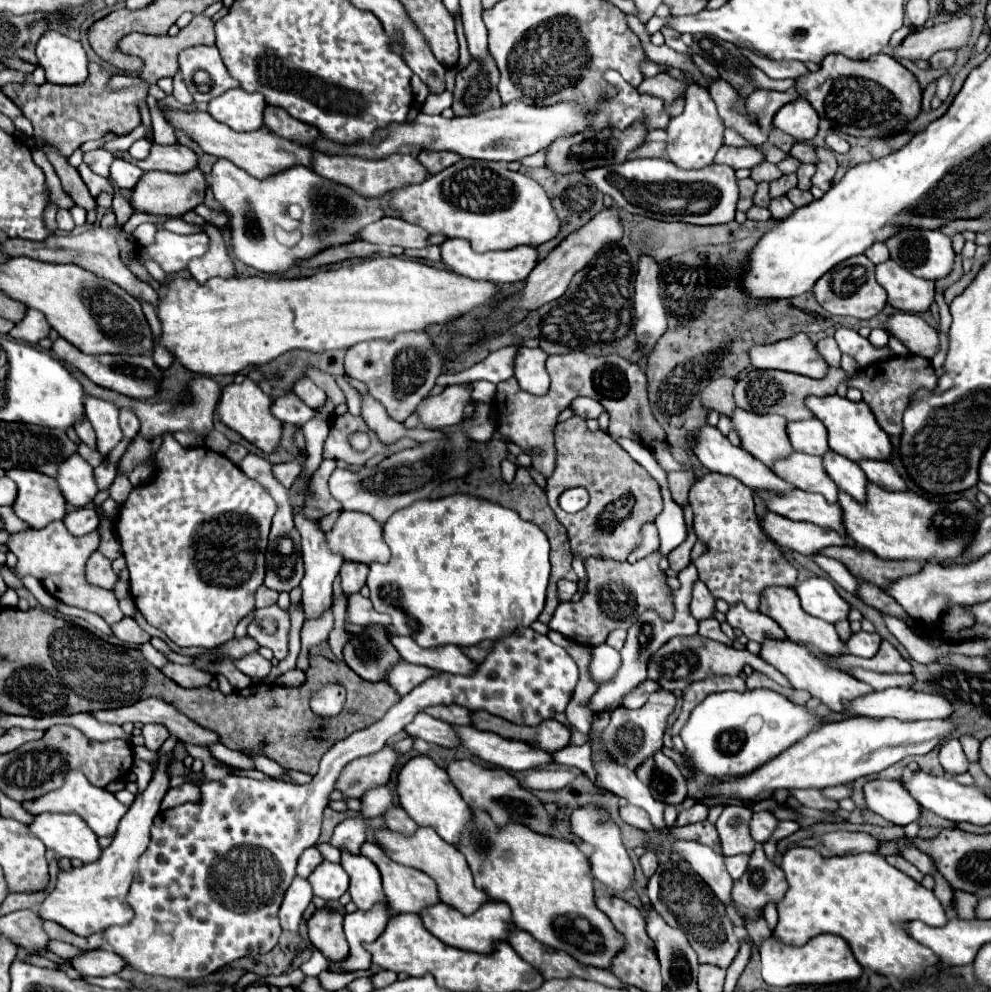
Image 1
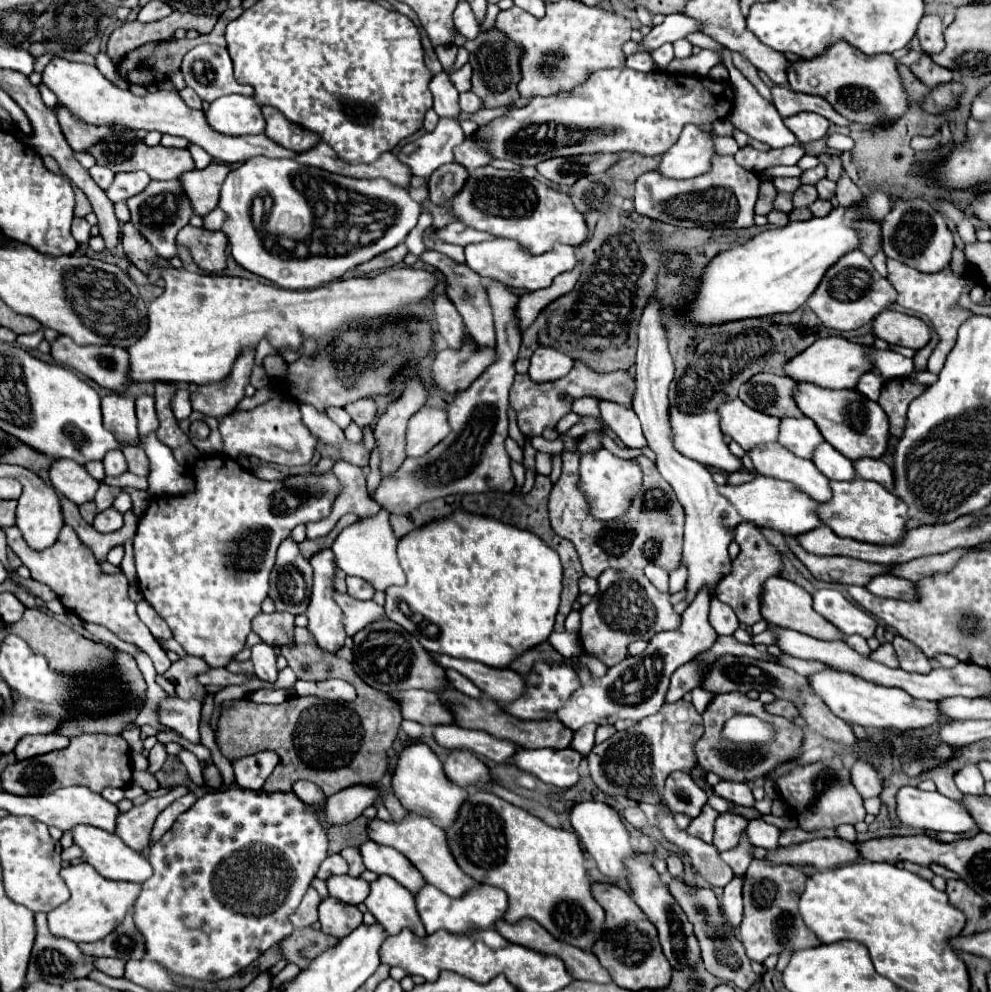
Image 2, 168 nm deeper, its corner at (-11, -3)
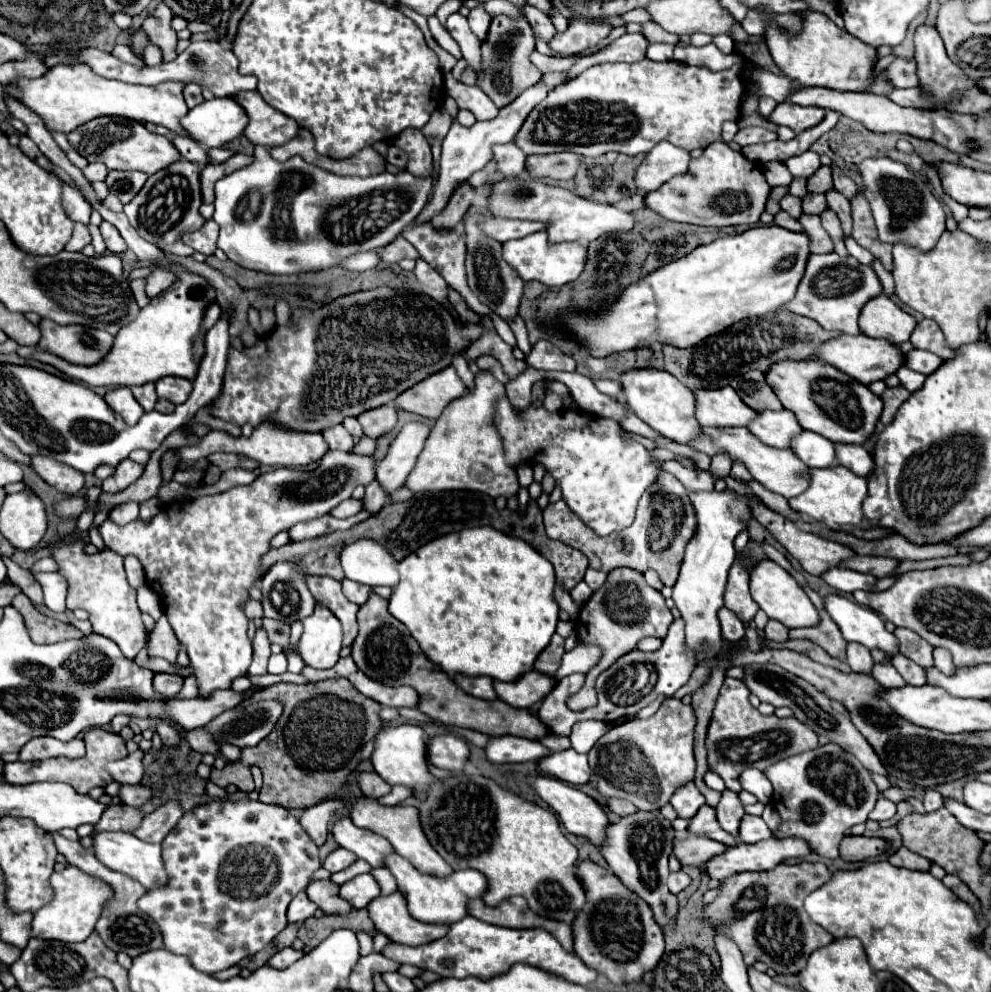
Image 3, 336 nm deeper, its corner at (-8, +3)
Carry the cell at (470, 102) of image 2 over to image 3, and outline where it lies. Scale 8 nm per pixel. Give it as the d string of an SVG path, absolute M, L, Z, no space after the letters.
M450 73L444 75L446 93L456 99L458 109L468 109L478 121L490 121L498 115L498 107L490 101L490 97L480 87L468 87L456 81Z

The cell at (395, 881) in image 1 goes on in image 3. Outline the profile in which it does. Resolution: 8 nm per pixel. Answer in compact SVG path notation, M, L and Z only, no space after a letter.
M350 817L338 819L332 827L332 835L334 835L334 841L340 847L344 847L348 851L354 851L358 855L358 859L364 859L372 867L382 867L380 859L394 851L392 845L384 837L374 835L368 829L356 827L350 821Z

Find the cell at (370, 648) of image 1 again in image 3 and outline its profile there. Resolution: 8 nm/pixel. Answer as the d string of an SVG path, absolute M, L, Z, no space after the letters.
M372 593L370 599L358 611L358 625L360 633L352 645L354 663L374 681L380 681L384 685L408 685L416 689L418 709L430 719L444 725L474 729L490 737L516 735L526 739L540 739L548 733L548 729L538 721L538 717L530 715L526 709L510 707L500 699L486 701L472 697L464 693L452 679L448 679L448 675L434 669L432 663L424 659L424 653L420 651L416 639L408 635L408 629L390 615L388 599L382 599L380 595Z

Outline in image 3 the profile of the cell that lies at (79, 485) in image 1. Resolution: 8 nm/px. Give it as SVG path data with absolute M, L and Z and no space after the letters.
M32 455L30 465L38 473L40 479L44 479L48 485L56 487L64 495L76 495L84 485L84 475L80 475L80 471L74 471L72 467L56 459Z

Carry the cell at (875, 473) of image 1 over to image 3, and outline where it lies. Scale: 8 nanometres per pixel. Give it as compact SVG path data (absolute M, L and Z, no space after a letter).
M836 443L836 463L848 467L850 471L862 477L866 477L868 471L872 471L874 467L870 453L862 445L844 445L844 443Z

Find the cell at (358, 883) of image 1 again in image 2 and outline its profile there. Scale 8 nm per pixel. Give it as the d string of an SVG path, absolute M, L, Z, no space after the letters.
M379 875L371 883L371 893L367 895L365 905L373 917L383 923L389 935L397 935L403 927L417 935L427 935L415 907L415 897L387 875Z

